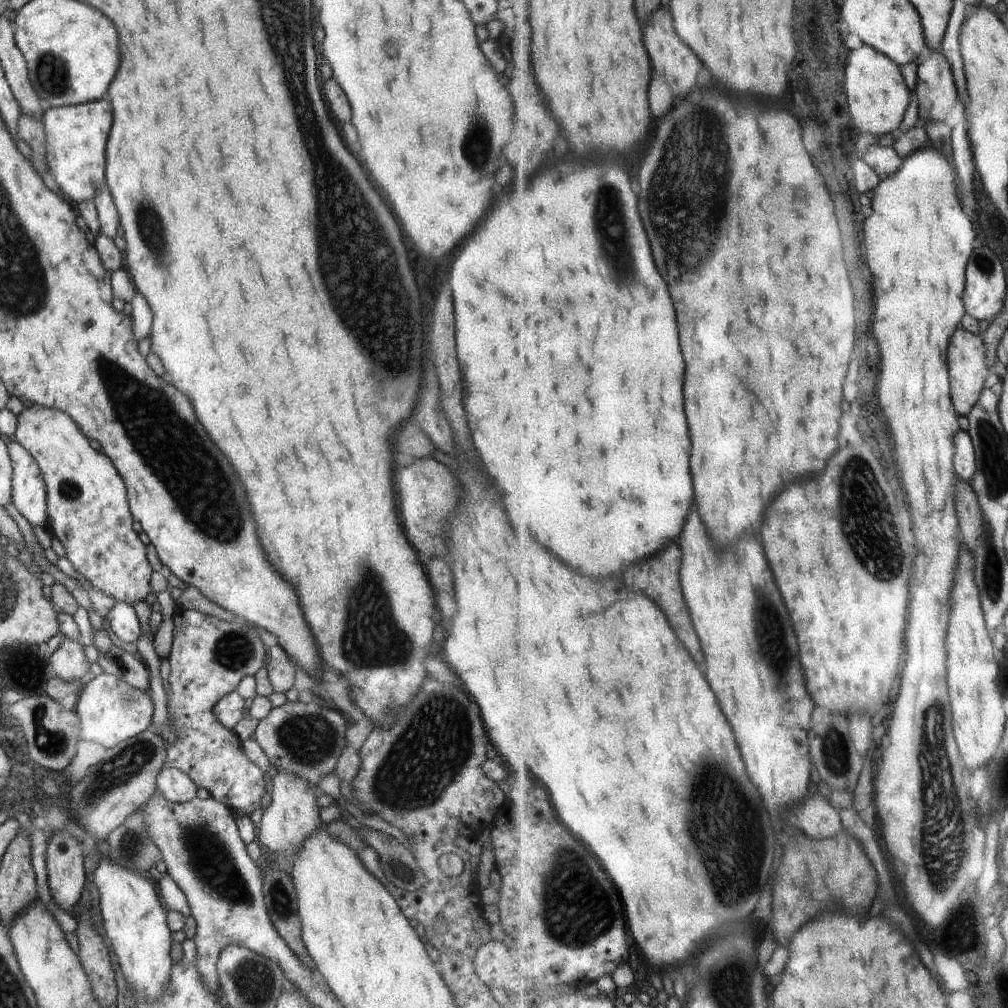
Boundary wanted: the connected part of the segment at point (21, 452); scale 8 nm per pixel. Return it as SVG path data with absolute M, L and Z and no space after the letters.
M18 442L7 444L13 468L12 503L31 526L45 526L46 487L41 470L31 454Z

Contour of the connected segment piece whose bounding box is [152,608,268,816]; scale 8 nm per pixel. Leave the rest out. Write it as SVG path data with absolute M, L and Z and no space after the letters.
M180 608L173 616L174 630L170 654L167 657L170 663L170 691L167 702L168 723L176 736L176 742L172 745L164 738L158 726L153 725L152 730L156 736L160 736L166 746L166 762L164 768L176 768L184 772L196 788L205 789L210 798L220 802L233 813L242 811L246 816L258 810L262 806L266 788L266 782L262 770L244 756L240 740L234 730L228 730L222 726L216 716L212 714L212 707L223 696L234 692L242 678L254 676L266 660L268 649L262 643L258 632L254 628L248 628L247 620L237 617L232 622L227 622L217 617L200 613L196 610Z

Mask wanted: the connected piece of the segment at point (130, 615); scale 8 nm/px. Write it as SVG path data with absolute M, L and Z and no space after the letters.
M117 601L103 618L122 642L135 643L140 638L142 628L131 604Z

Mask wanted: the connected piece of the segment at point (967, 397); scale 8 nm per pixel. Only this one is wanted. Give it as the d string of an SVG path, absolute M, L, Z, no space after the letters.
M958 328L958 336L954 336L954 344L950 344L950 374L954 388L954 404L958 404L958 412L970 416L970 412L981 403L985 395L986 378L991 374L986 364L986 342L984 337L964 328Z

